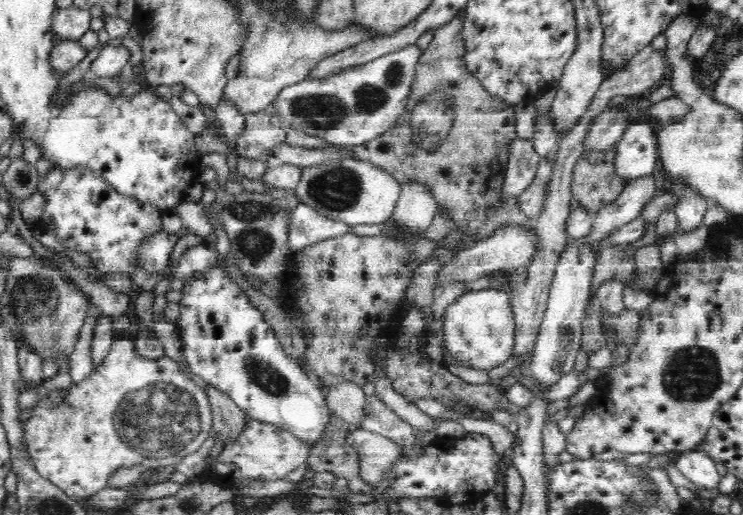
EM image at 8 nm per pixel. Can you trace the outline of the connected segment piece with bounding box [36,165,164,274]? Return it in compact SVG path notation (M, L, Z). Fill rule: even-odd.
M50 166L46 176L40 176L36 191L46 197L39 228L52 230L64 240L68 248L88 254L92 260L98 258L102 270L130 274L136 266L134 254L148 237L162 230L164 209L148 202L140 202L114 190L108 182L96 176L88 168L63 168Z

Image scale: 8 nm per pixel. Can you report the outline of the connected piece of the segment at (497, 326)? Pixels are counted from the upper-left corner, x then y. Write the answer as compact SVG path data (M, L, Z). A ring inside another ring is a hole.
M472 290L448 306L444 321L444 348L462 364L476 370L500 366L515 354L515 314L511 296L502 290Z

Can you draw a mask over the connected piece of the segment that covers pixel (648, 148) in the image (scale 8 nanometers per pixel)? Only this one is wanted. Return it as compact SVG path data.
M646 116L646 119L637 119L626 127L618 141L614 162L614 169L624 187L654 172L654 166L659 163L658 152L652 119Z

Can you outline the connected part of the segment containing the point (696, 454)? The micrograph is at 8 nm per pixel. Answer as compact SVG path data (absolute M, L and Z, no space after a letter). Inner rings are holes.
M694 448L691 451L679 454L674 462L680 472L696 486L704 489L719 489L720 474L714 466L714 460L708 454Z

